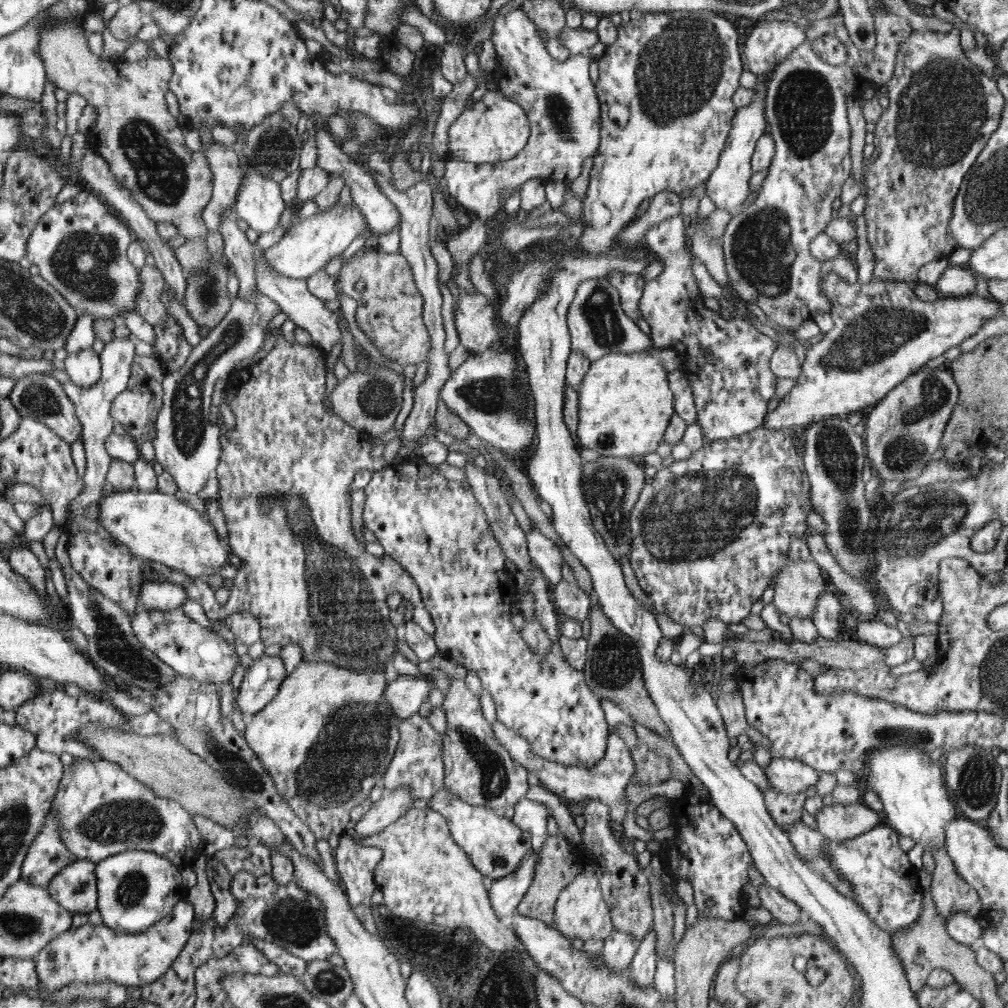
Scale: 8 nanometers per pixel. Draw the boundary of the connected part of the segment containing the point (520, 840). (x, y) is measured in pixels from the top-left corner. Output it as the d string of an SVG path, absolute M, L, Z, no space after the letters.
M445 788L440 789L428 800L428 806L430 809L439 811L447 819L447 825L456 843L467 852L476 870L494 881L515 873L524 857L532 850L532 834L520 830L513 820L506 817L498 818L498 814L488 806L466 803Z

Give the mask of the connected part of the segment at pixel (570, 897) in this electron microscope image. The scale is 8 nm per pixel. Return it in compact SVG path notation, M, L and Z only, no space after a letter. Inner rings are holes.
M587 861L582 872L576 875L576 878L566 886L558 901L555 903L555 914L553 927L567 939L575 939L584 942L597 939L604 941L614 930L614 920L611 919L610 908L606 900L603 899L603 891L600 886L598 876L595 874L595 868L590 861Z

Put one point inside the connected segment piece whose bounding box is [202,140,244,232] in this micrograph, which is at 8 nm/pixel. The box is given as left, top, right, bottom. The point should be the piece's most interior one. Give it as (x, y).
(225, 165)

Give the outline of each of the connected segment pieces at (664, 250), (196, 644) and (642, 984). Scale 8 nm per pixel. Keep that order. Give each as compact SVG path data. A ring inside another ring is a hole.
M683 215L668 218L659 226L648 230L645 246L652 252L652 257L662 260L664 271L658 277L644 285L644 296L639 302L644 320L651 326L649 334L656 350L672 348L681 359L680 368L692 386L694 402L697 410L697 422L702 430L704 440L722 441L736 439L744 434L752 433L762 427L767 416L768 402L776 392L776 374L771 370L771 358L778 348L778 343L770 336L758 331L748 321L732 318L724 319L704 305L700 288L692 274L692 259L689 248L686 248Z
M140 607L132 617L131 626L146 650L153 652L183 677L222 687L230 681L236 666L241 664L234 641L230 643L228 638L225 639L211 628L200 626L200 623L188 618L181 608L162 611Z
M653 928L637 948L637 952L629 967L631 978L634 979L635 986L640 989L648 989L649 985L654 983L657 966L655 943L656 938Z

